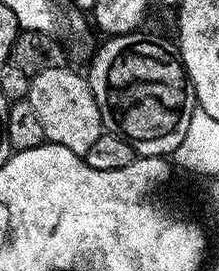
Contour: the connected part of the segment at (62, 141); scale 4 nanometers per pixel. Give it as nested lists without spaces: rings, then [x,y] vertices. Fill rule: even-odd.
[[[64,66],[38,72],[31,77],[26,101],[30,108],[34,108],[38,120],[41,121],[45,139],[62,148],[70,148],[70,152],[81,156],[90,152],[94,140],[98,140],[98,136],[105,133],[98,100],[94,100],[94,92],[81,71],[79,74],[78,71]]]

